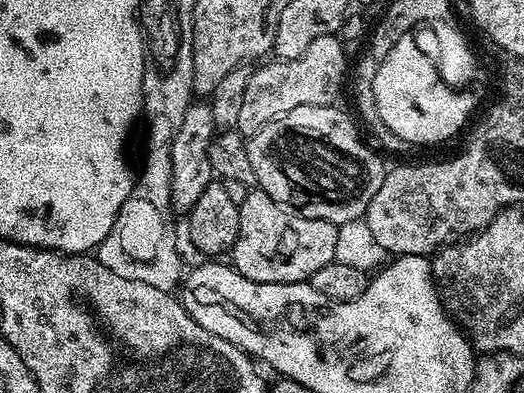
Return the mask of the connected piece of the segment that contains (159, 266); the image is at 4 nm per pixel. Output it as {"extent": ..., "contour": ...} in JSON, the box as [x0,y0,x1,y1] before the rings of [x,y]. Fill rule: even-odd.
{"extent":[94,42,194,293],"contour":[[[191,42],[180,44],[180,53],[174,60],[176,68],[165,73],[161,79],[145,78],[143,122],[148,122],[148,140],[144,143],[144,164],[135,176],[132,192],[122,201],[122,209],[116,214],[116,220],[107,237],[95,248],[94,257],[106,269],[118,273],[118,277],[126,277],[130,281],[142,281],[142,285],[154,285],[154,289],[172,293],[177,289],[176,282],[181,282],[180,247],[176,244],[176,223],[172,209],[170,193],[170,149],[174,136],[182,126],[182,117],[186,117],[186,109],[194,101],[192,90]]]}

